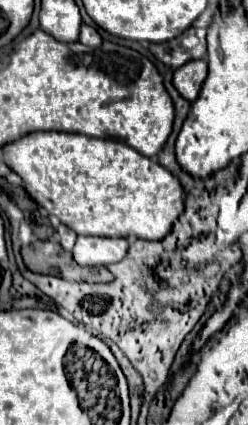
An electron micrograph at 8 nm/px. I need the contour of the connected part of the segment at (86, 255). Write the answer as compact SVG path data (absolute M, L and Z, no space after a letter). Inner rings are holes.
M79 236L73 248L73 258L81 266L107 266L119 262L127 254L127 240Z

